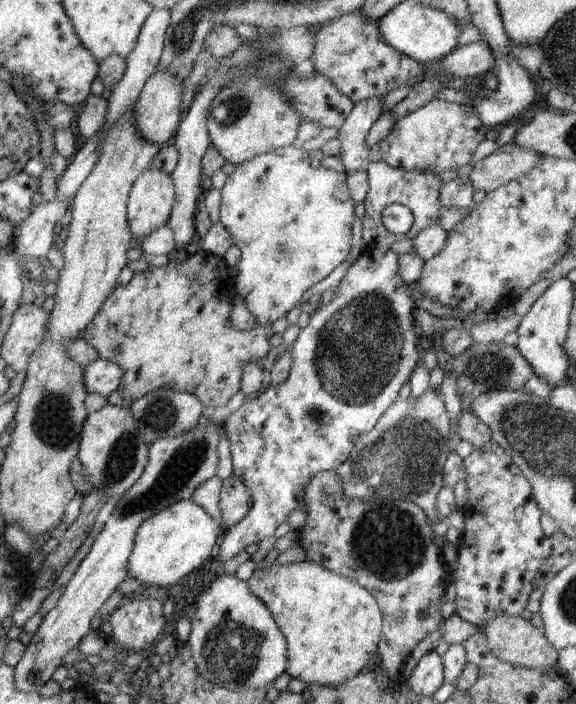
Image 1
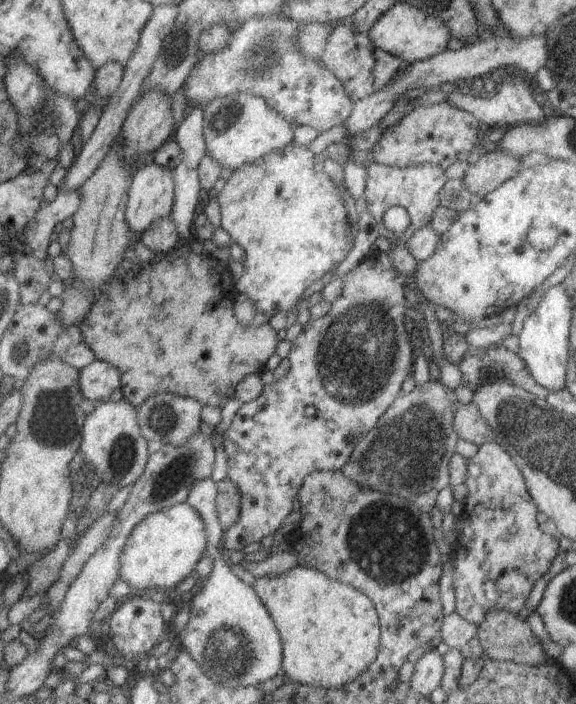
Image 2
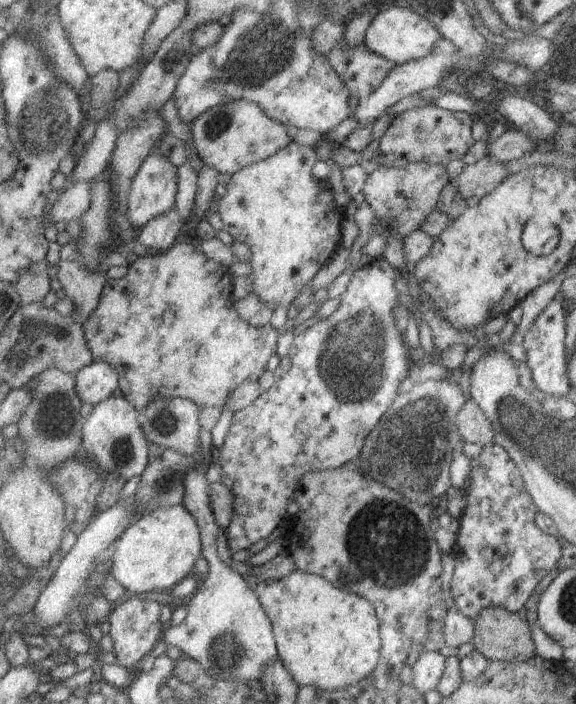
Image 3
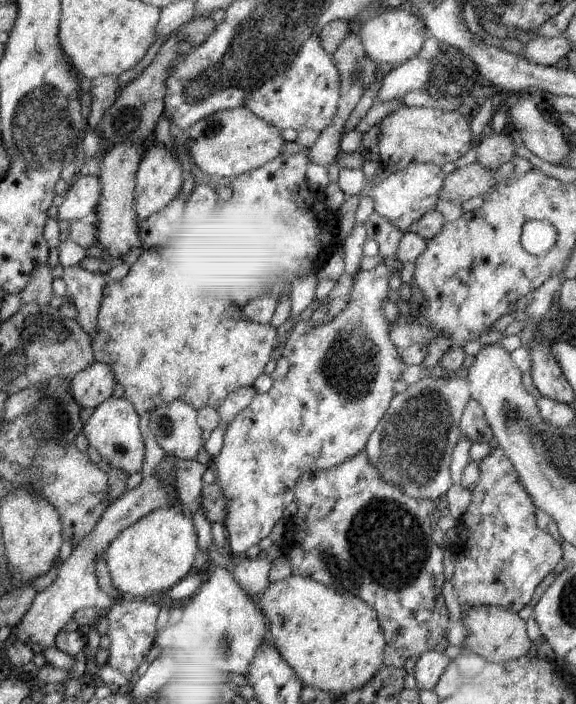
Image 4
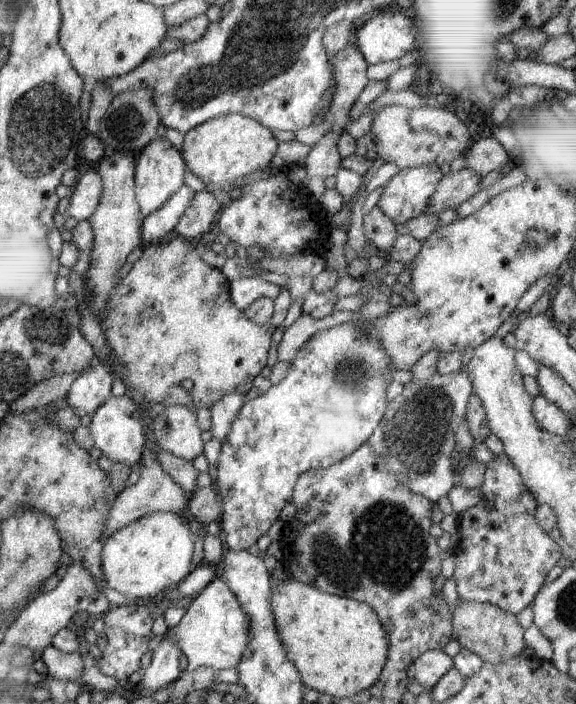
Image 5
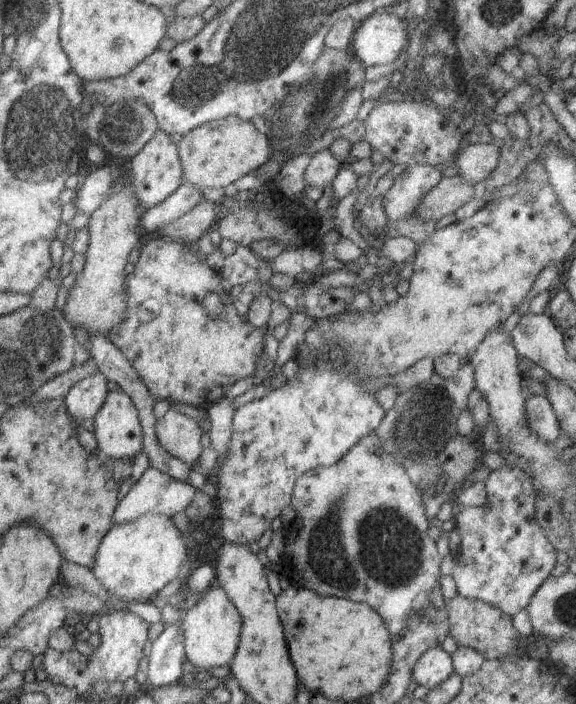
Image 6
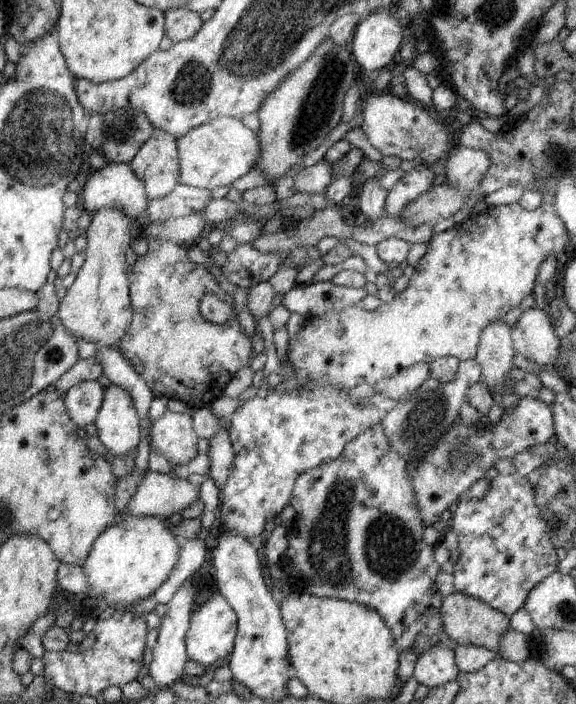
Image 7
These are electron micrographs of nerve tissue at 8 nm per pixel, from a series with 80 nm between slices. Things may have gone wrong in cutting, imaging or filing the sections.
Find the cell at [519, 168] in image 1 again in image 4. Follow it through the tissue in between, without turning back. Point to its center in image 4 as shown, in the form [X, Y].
[459, 187]

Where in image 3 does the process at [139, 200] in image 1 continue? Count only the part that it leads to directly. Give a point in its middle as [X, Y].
[153, 193]

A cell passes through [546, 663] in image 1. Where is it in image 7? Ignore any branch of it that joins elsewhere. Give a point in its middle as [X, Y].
[467, 620]

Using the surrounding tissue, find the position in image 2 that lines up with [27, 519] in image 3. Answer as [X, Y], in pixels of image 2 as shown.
[27, 519]

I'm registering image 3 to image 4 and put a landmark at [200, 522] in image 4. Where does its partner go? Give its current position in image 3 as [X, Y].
[200, 522]

